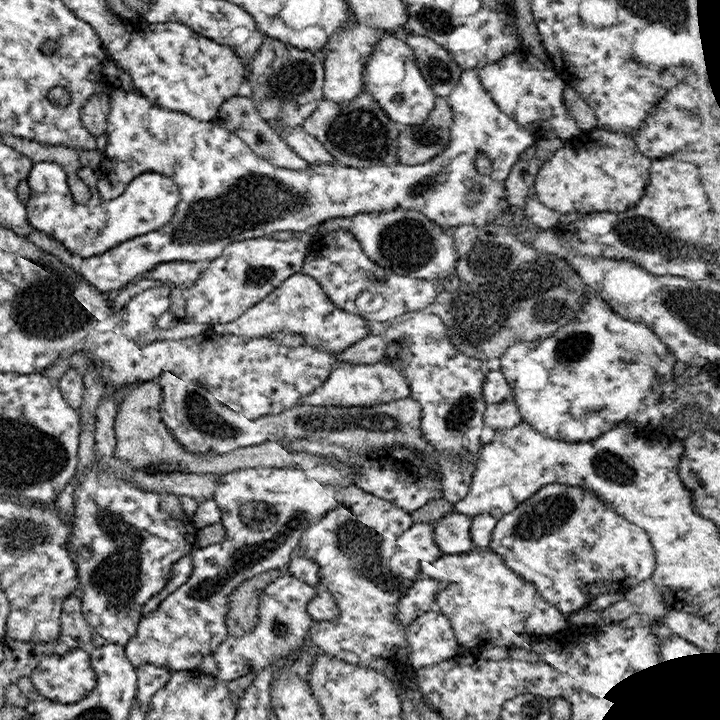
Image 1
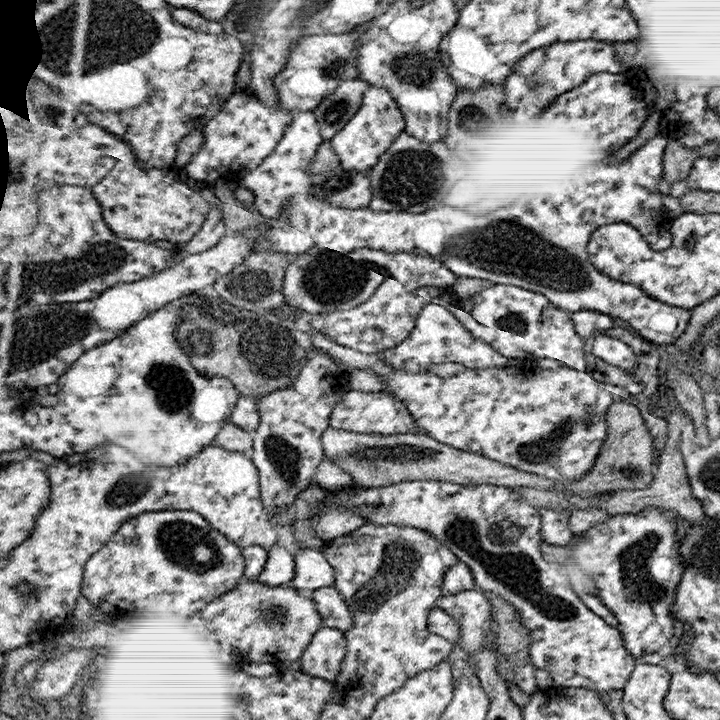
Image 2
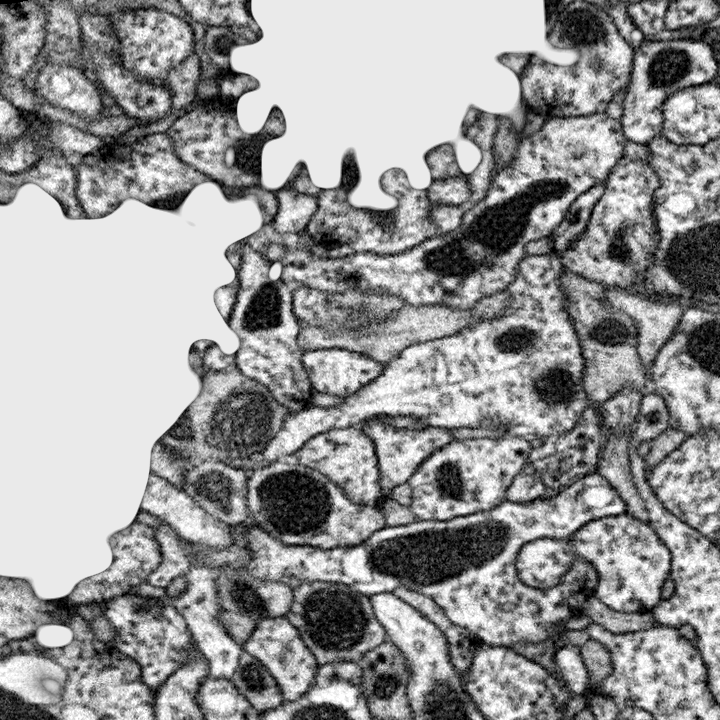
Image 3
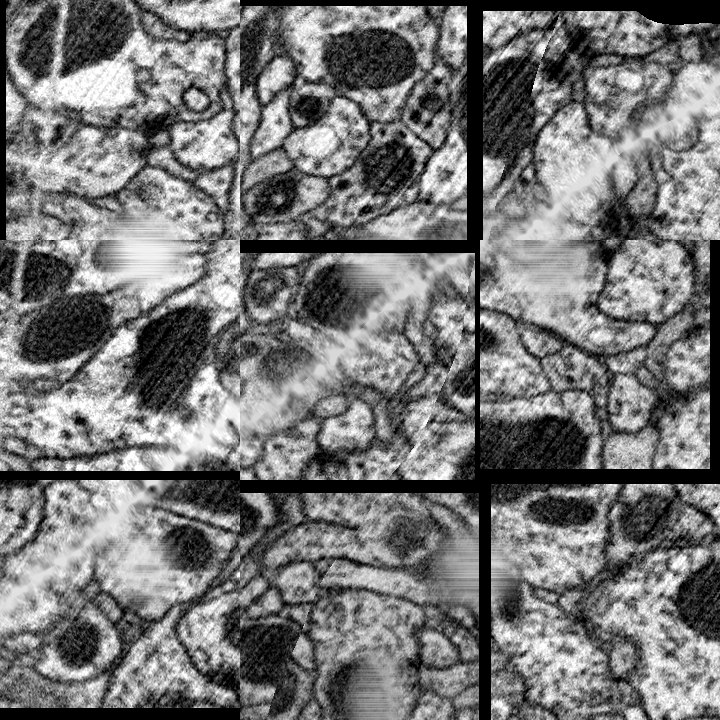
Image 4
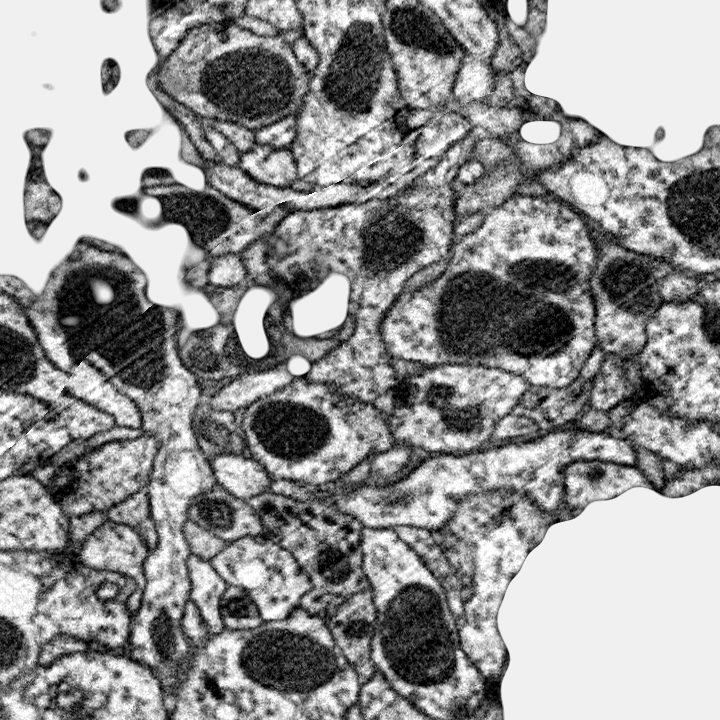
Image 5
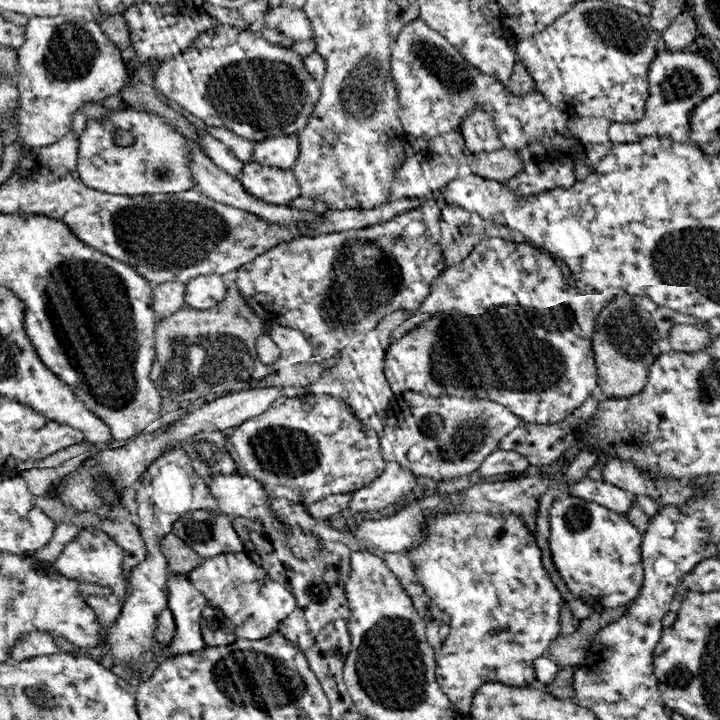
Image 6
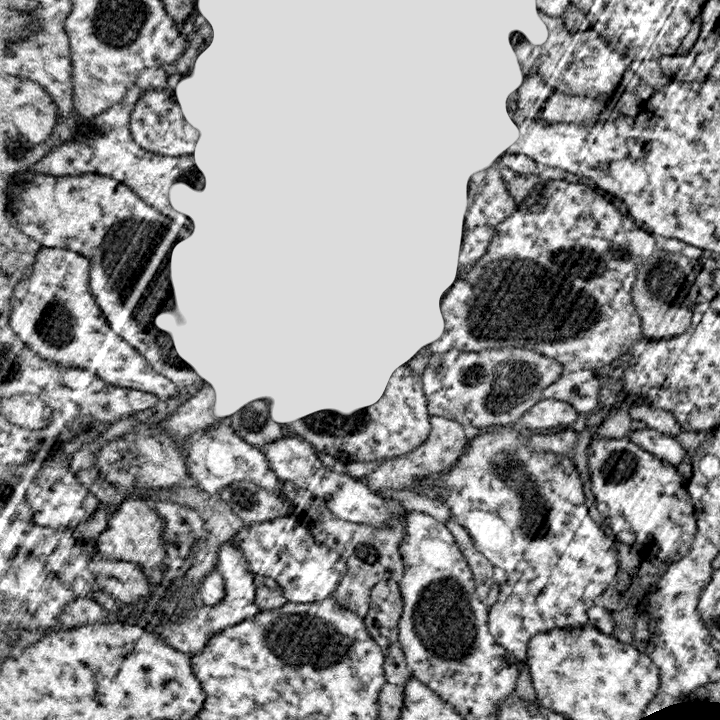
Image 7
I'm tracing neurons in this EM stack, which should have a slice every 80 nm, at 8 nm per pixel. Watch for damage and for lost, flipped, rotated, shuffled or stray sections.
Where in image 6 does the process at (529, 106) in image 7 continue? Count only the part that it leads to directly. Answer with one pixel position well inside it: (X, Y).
(482, 135)

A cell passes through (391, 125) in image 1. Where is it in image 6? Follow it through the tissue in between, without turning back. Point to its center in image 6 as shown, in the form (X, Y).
(320, 584)

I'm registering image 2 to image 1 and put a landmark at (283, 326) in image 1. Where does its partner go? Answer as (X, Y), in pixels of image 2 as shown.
(454, 359)

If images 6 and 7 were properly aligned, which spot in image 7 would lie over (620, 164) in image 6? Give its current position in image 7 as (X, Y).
(673, 101)

